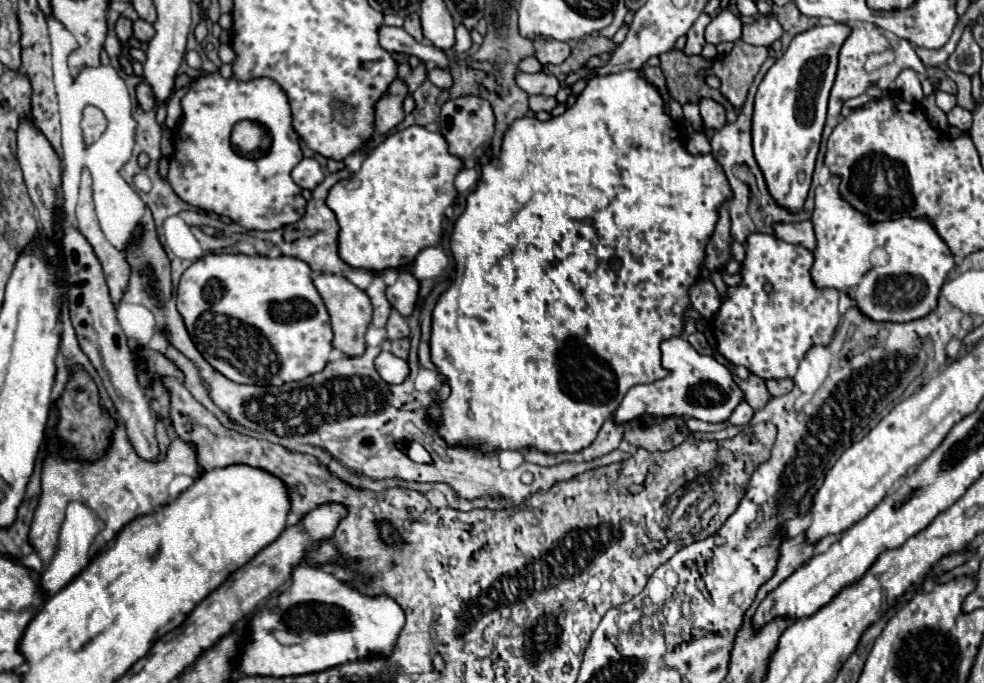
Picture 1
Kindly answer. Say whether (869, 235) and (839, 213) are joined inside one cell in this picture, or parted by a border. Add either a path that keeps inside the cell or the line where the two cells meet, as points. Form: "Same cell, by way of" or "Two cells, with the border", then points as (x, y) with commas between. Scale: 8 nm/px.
Same cell, by way of (853, 223)

